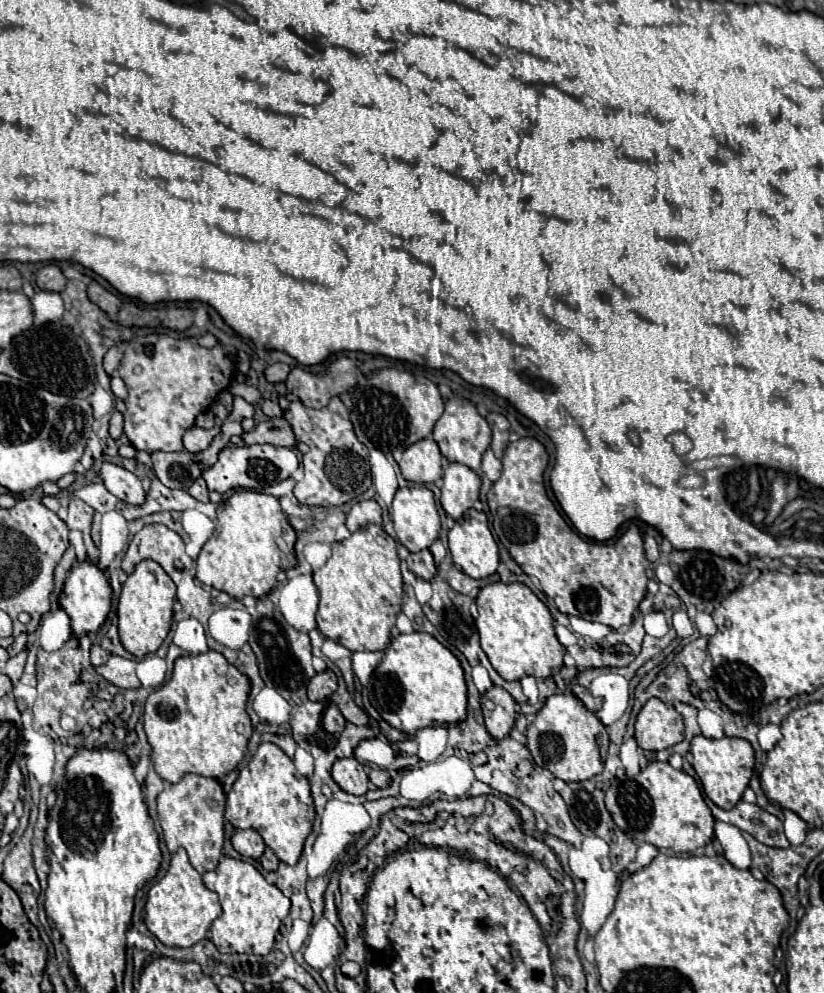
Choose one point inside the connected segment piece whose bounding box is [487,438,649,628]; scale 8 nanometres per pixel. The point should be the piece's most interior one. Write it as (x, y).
(593, 580)

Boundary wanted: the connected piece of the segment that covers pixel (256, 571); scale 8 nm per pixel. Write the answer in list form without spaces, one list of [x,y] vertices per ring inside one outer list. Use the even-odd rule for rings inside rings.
[[[239,490],[217,506],[217,526],[213,536],[201,548],[197,558],[197,578],[215,590],[223,590],[235,598],[265,596],[277,584],[277,574],[283,570],[281,548],[277,540],[285,542],[285,534],[297,538],[279,500],[271,494],[253,490]]]

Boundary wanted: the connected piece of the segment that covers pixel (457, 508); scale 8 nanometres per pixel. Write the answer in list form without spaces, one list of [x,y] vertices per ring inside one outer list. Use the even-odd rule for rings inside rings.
[[[449,462],[441,480],[441,506],[455,520],[479,500],[481,478],[469,466]]]

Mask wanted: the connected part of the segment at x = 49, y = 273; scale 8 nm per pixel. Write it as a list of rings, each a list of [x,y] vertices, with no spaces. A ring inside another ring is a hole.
[[[45,264],[43,268],[37,270],[35,274],[35,282],[41,290],[55,290],[55,292],[63,292],[67,278],[63,276],[63,272],[59,270],[57,264]]]

